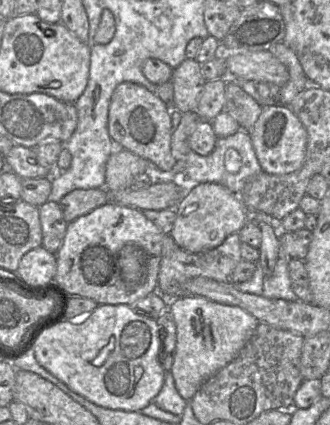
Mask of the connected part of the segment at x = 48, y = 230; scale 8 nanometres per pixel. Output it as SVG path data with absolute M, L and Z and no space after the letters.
M46 201L39 207L42 228L42 247L56 254L62 245L68 222L58 202Z

